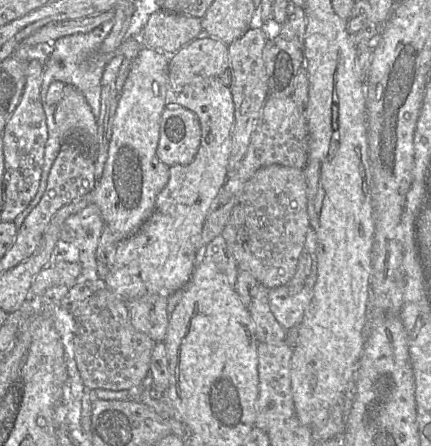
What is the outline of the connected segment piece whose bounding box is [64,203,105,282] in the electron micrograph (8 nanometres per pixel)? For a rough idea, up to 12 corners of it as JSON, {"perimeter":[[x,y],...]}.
{"perimeter":[[89,204],[64,223],[76,234],[79,282],[100,279],[96,251],[105,223]]}

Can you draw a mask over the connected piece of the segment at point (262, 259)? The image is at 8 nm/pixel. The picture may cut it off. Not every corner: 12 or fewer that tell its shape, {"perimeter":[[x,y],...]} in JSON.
{"perimeter":[[304,170],[248,180],[222,235],[272,289],[294,275],[308,227]]}

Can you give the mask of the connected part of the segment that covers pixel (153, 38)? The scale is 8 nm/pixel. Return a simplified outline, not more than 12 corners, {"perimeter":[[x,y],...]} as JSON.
{"perimeter":[[159,10],[140,40],[174,55],[194,41],[200,18]]}

